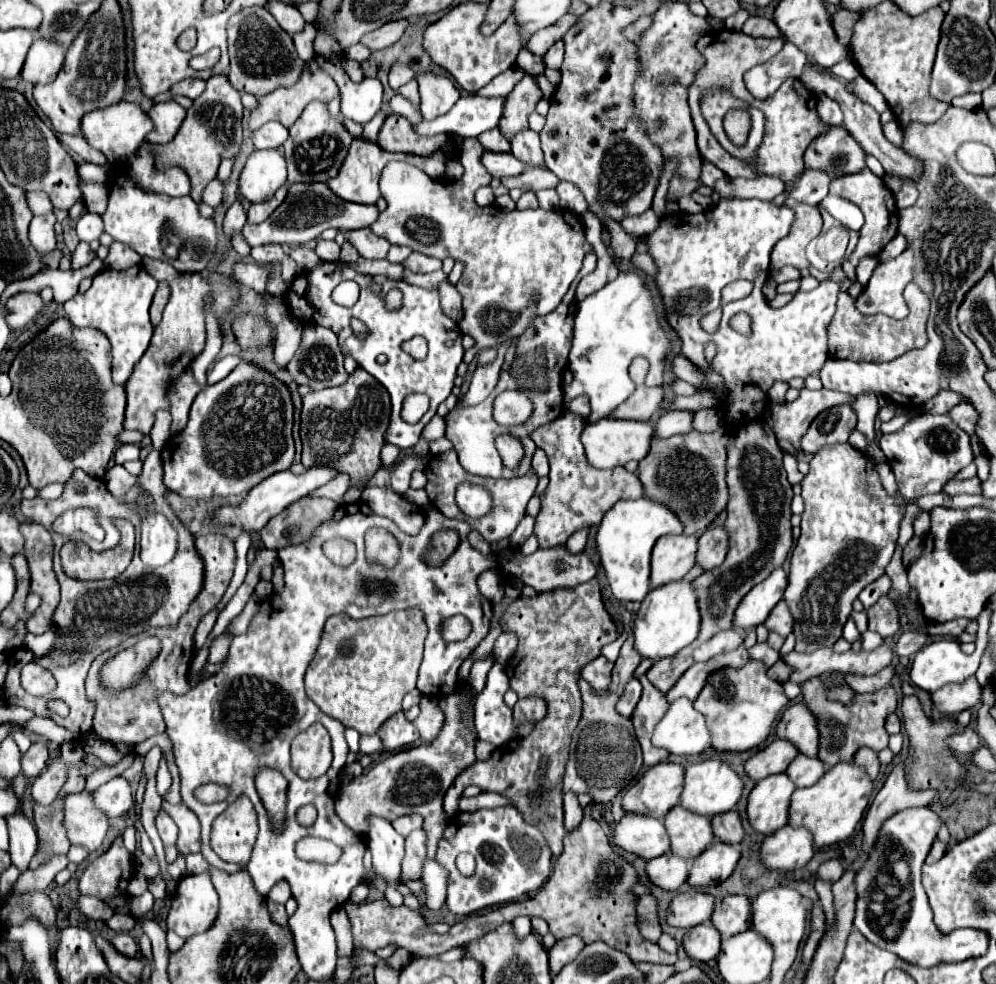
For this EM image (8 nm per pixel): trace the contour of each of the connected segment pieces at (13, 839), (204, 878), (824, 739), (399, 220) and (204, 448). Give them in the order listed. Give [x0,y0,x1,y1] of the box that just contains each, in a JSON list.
[[5,808,37,872],[167,874,219,940],[801,676,897,768],[371,138,593,364],[163,362,295,498]]

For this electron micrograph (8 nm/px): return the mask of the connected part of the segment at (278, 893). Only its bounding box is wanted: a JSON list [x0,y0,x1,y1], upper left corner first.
[267,880,291,904]

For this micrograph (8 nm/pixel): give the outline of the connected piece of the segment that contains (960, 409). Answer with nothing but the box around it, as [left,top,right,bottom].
[949,404,979,436]

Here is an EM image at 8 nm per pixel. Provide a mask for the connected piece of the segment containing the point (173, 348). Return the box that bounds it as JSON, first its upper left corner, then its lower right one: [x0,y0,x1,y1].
[125,260,237,434]

